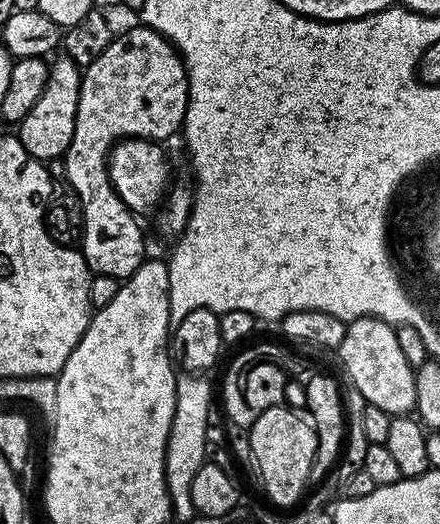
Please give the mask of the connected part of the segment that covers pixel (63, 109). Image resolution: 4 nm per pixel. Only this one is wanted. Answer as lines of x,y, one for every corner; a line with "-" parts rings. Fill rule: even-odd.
59,55
54,60
50,62
49,79
41,99
37,99
33,111
29,111
29,115
25,115
25,119
20,121
17,126
17,136
25,147
25,151
29,151
31,157
44,163
60,160
73,139
77,103
83,82
81,68
73,59
66,55
-
55,59
56,61
54,61

